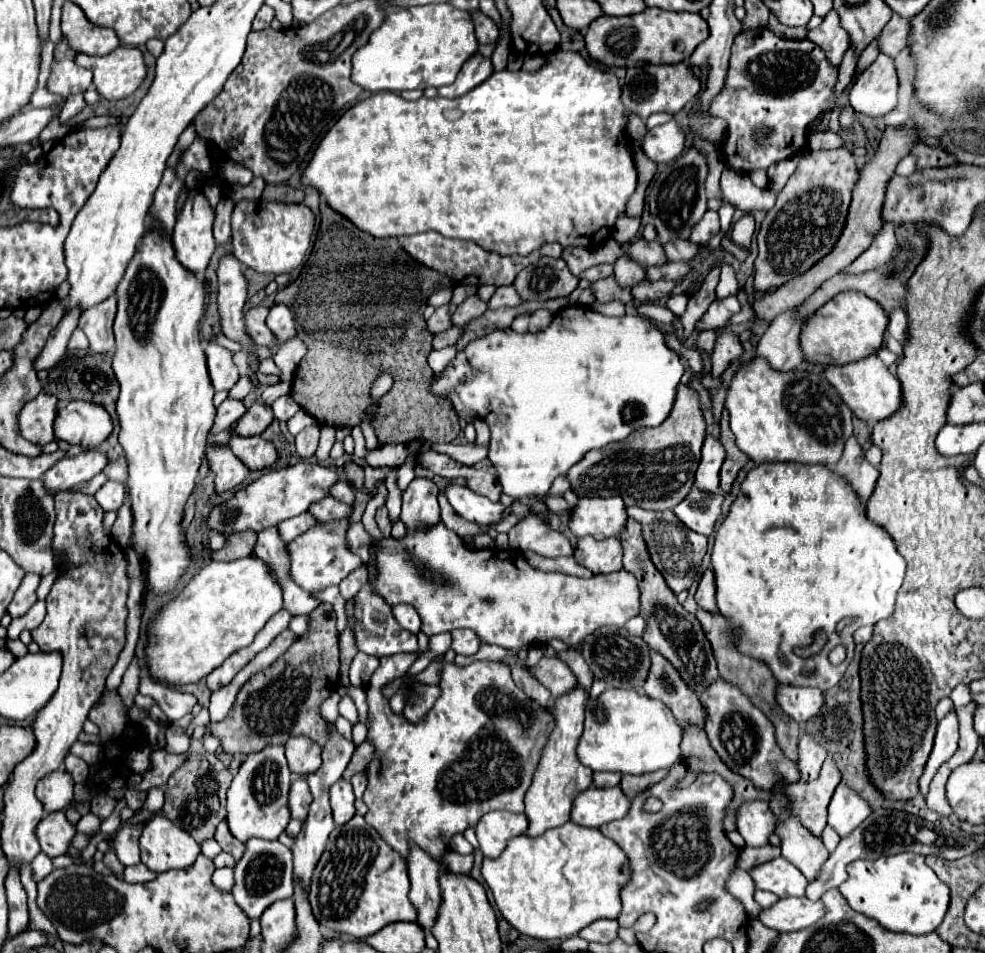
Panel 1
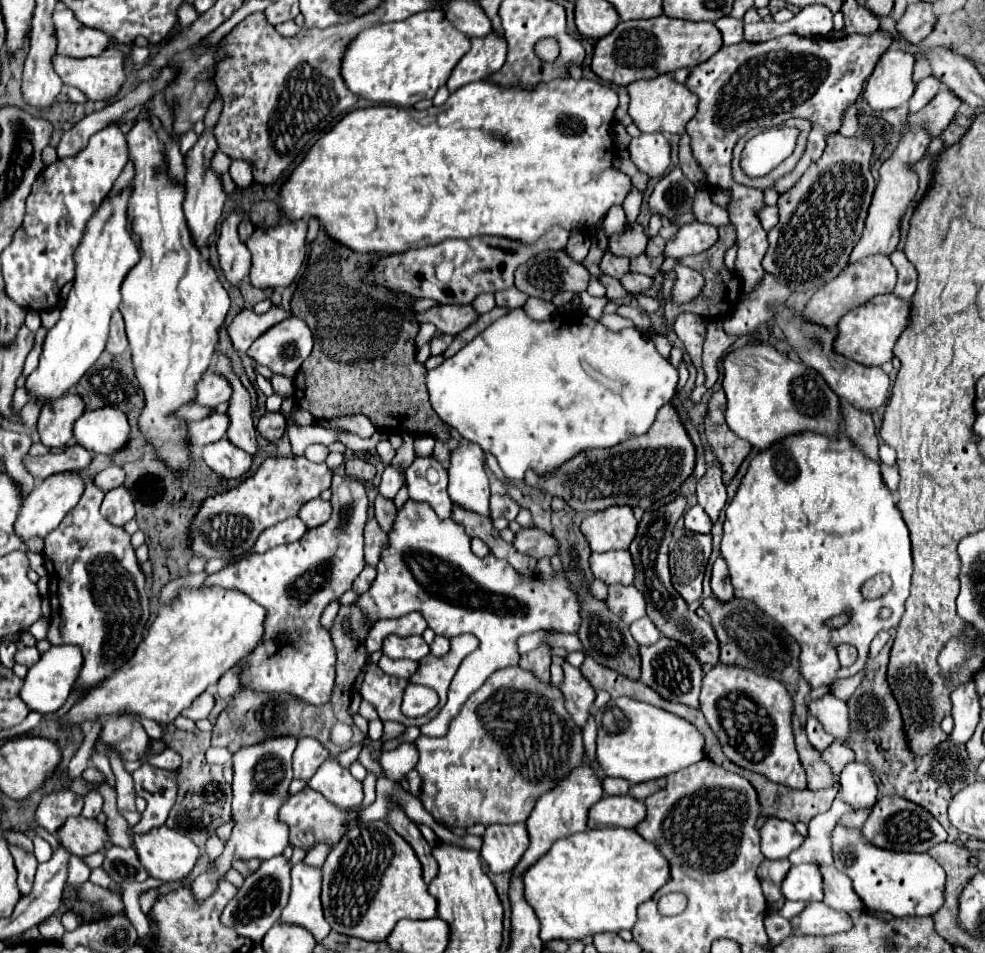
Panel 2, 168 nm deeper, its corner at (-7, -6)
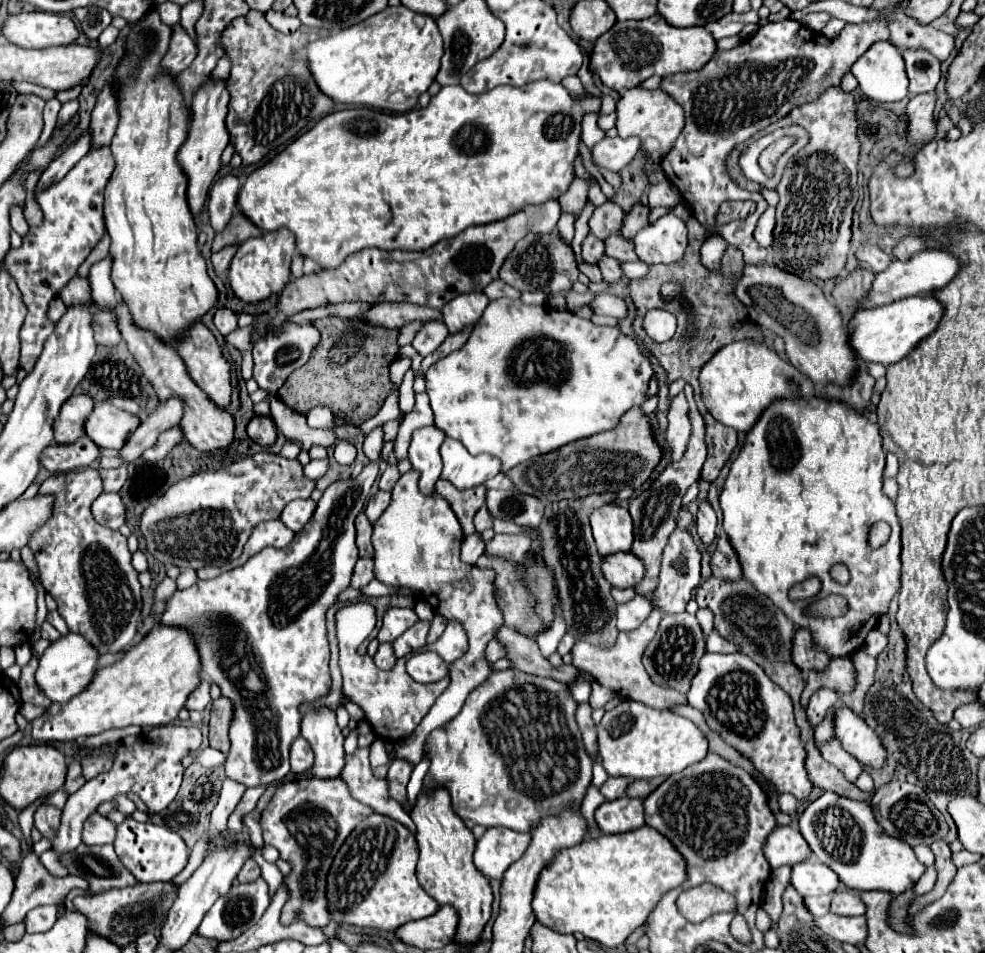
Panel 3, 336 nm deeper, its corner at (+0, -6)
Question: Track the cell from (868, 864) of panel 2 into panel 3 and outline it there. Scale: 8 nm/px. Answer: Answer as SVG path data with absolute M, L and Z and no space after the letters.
M824 793L804 809L798 819L798 827L814 857L828 865L838 875L840 883L850 889L884 891L898 897L912 889L926 871L926 865L916 859L908 845L886 837L886 833L878 829L870 803L866 801L850 801L844 797L834 797L834 793Z

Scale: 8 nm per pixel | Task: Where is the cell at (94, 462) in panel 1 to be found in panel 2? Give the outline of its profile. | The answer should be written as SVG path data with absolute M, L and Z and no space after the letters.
M59 473L59 475L47 477L41 483L37 483L33 493L29 493L25 497L21 513L19 513L17 521L15 521L13 529L15 529L17 537L23 543L33 539L33 537L45 539L63 521L63 517L77 505L77 501L81 499L83 489L85 489L85 479L79 473Z

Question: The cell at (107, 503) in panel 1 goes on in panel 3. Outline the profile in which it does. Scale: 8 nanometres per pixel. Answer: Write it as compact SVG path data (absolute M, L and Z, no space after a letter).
M100 493L100 497L92 503L94 519L110 529L120 529L124 525L126 509L118 493Z

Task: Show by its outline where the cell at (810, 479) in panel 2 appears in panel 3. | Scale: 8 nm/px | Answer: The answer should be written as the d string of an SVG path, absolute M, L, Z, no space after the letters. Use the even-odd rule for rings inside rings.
M816 397L814 401L778 401L778 405L762 413L758 425L754 425L754 429L746 435L740 455L732 463L728 479L724 483L724 491L720 495L720 507L724 513L722 529L738 555L738 561L742 565L742 577L752 583L758 593L766 595L778 609L782 609L782 613L796 627L808 629L818 649L822 649L830 659L856 653L864 645L866 635L888 613L890 601L900 589L900 523L894 503L882 493L884 457L886 453L882 449L878 423L868 421L864 413L856 413L854 409L836 401L822 401L820 397ZM872 497L876 497L876 519L868 515ZM838 505L848 507L848 511L860 511L862 521L856 521L846 511L838 511ZM878 521L886 521L892 527L892 533L884 545L872 547L868 543L868 535L872 525ZM836 563L848 567L848 585L838 585L830 577L830 569ZM810 577L820 579L820 597L838 593L848 599L848 613L844 617L806 619L802 615L802 603L788 599L790 587Z

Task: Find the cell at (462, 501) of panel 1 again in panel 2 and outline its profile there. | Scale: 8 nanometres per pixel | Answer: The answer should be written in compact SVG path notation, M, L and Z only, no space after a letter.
M461 443L451 453L449 497L469 511L489 515L489 479L485 473L485 453L477 444Z

